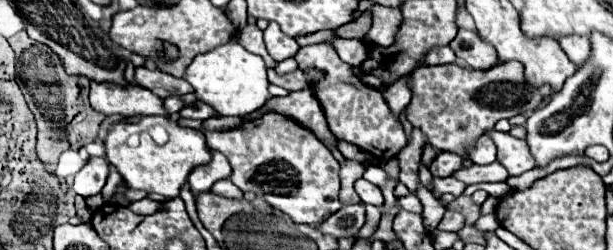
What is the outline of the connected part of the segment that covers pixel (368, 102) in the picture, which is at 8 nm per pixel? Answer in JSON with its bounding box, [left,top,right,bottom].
[313,78,407,160]

